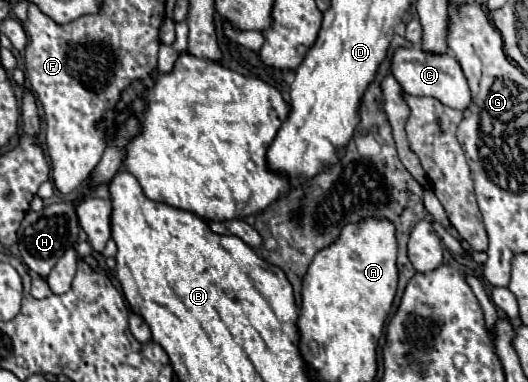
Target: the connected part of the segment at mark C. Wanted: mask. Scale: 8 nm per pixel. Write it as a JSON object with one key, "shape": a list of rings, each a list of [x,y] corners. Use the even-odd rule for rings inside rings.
{"shape":[[[397,48],[391,58],[391,74],[407,94],[431,96],[441,104],[457,110],[465,110],[471,102],[471,90],[459,62],[451,54],[433,54],[423,48]]]}

